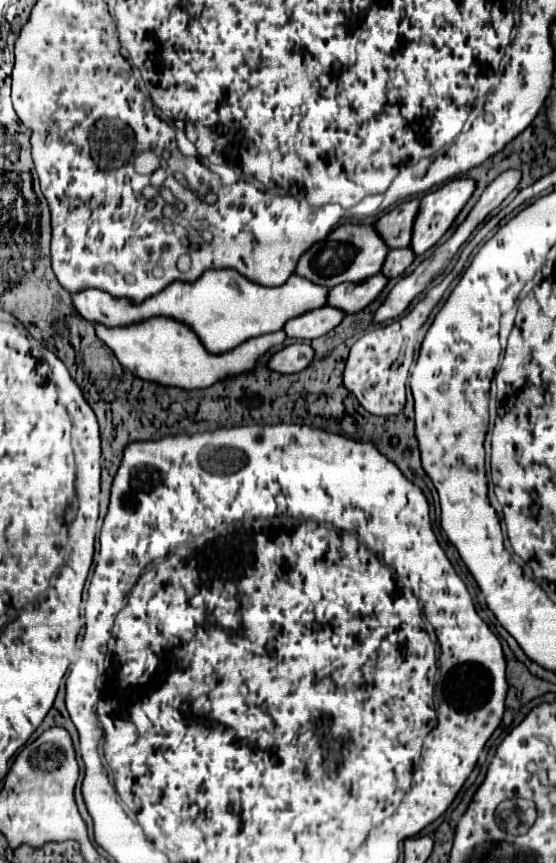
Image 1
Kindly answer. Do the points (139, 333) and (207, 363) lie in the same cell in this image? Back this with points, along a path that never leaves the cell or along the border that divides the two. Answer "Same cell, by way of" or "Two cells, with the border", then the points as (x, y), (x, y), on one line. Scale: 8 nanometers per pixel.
Same cell, by way of (176, 366)

